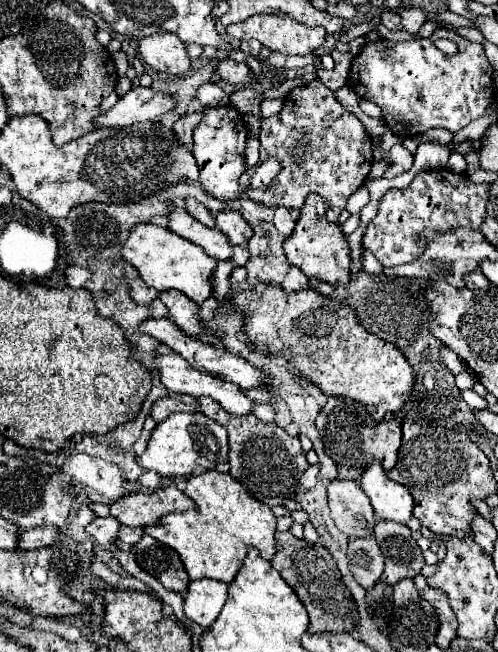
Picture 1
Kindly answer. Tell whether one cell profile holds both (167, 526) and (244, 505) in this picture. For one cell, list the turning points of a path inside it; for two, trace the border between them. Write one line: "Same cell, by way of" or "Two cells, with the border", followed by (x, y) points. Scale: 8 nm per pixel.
Same cell, by way of (200, 529), (233, 520)

